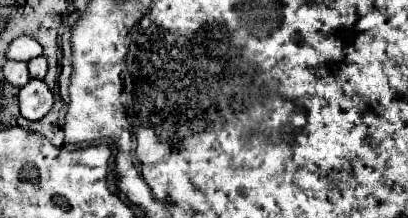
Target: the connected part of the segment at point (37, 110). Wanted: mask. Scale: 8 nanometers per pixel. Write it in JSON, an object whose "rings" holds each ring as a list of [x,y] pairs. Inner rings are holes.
{"rings":[[[31,79],[25,87],[21,87],[19,109],[25,119],[31,119],[31,121],[41,119],[49,113],[51,107],[53,107],[53,95],[43,81]]]}

